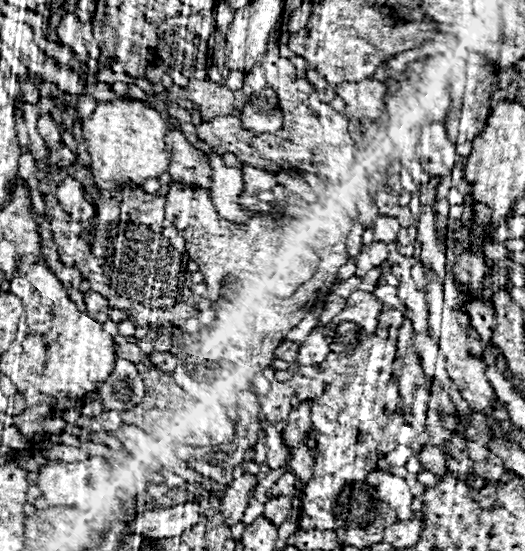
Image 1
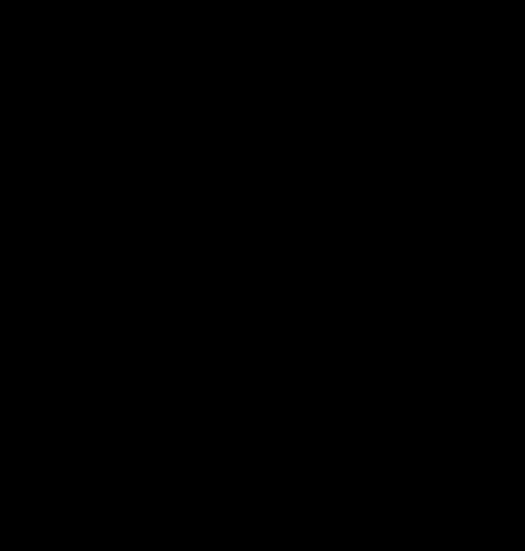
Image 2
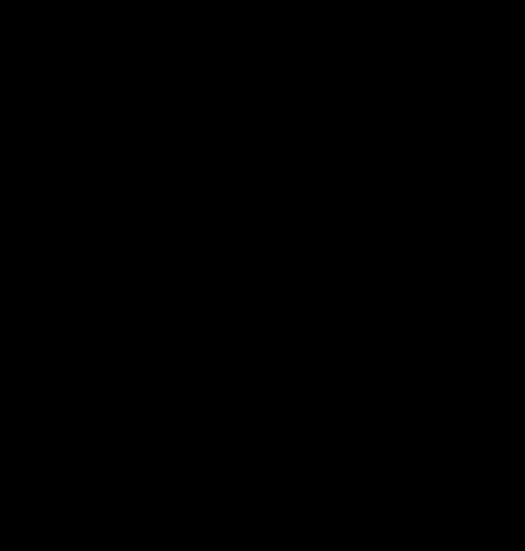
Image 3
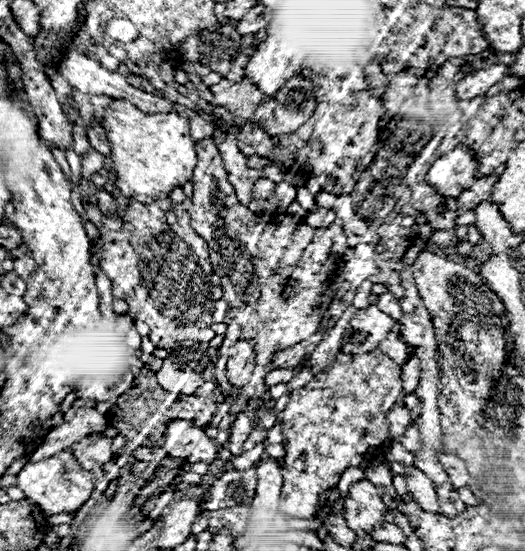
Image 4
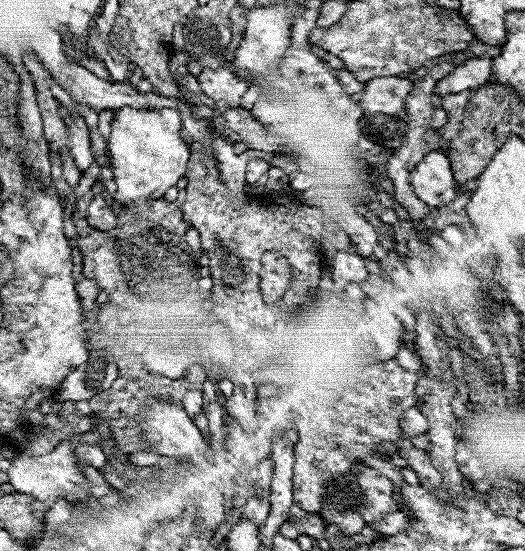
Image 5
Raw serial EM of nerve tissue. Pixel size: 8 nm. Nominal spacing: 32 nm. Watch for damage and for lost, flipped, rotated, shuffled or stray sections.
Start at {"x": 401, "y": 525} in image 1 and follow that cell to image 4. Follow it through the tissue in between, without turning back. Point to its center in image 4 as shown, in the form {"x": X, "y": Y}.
{"x": 389, "y": 532}

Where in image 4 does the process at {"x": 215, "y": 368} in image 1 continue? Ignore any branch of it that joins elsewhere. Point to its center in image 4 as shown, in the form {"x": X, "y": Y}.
{"x": 190, "y": 366}

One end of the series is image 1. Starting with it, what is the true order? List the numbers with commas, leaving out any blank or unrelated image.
1, 5, 4

